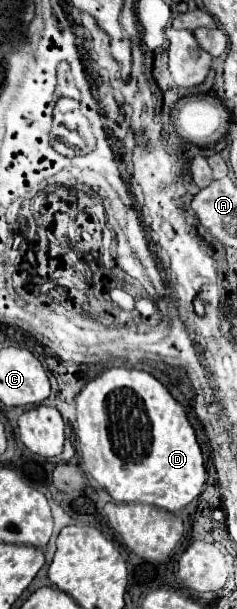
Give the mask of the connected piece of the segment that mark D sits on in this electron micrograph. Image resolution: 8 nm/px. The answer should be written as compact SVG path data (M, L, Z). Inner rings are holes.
M111 368L91 380L75 404L83 464L115 502L143 502L177 512L203 492L207 470L195 430L183 406L149 372Z

